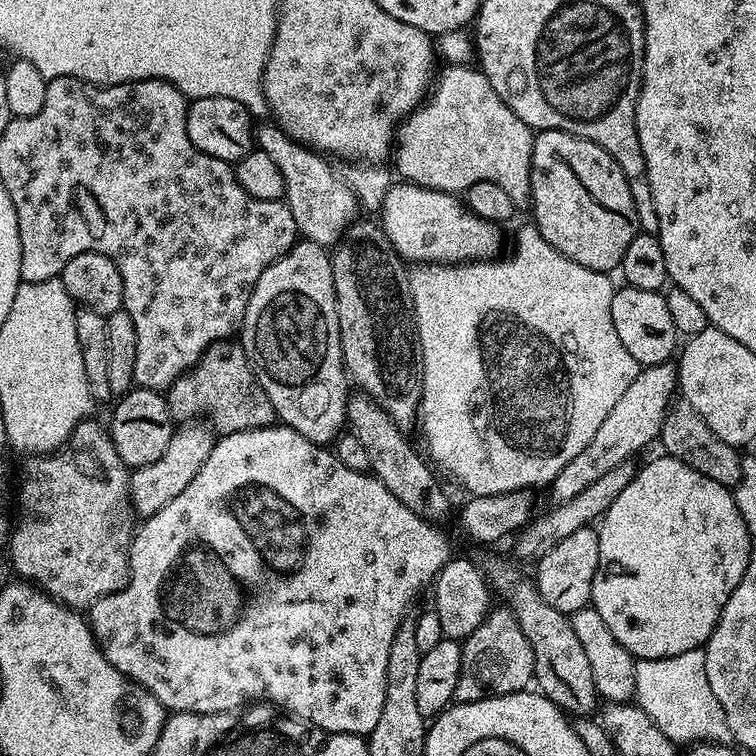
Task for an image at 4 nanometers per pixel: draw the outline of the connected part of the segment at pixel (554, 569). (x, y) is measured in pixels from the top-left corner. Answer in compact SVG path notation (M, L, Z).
M595 527L579 528L574 534L566 534L562 542L555 544L549 552L535 561L534 583L540 596L554 606L554 610L569 614L589 607L592 602L594 574L598 570L598 538Z

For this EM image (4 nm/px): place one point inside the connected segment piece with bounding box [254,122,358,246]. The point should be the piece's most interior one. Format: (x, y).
(322, 202)

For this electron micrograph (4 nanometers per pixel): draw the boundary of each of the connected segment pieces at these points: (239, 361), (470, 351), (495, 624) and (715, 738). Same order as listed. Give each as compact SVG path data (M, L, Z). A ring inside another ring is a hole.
M232 338L210 345L197 364L167 389L166 399L173 421L196 422L203 418L220 434L267 428L278 420L270 398L266 398L266 390L262 390L252 373L244 347Z
M527 222L516 232L516 249L512 256L501 258L474 259L463 263L417 264L411 269L408 281L412 291L412 315L416 318L416 335L420 345L420 363L424 373L424 385L420 395L418 428L424 431L424 444L428 447L426 456L441 473L453 476L473 497L494 496L507 492L536 490L539 484L551 485L552 479L598 434L606 414L614 410L614 402L622 398L626 386L634 382L641 365L622 346L614 330L614 318L610 318L610 302L614 291L613 277L603 272L586 270L578 262L570 262L566 254L558 254L546 238L536 229L535 223Z
M493 607L478 630L462 641L462 670L458 670L458 686L454 686L455 703L482 702L491 696L522 692L533 683L534 650L530 650L530 642L526 642L526 634L522 634L512 611L499 607Z
M704 649L686 650L686 654L674 654L674 658L661 660L636 660L634 670L634 697L640 709L677 745L691 746L697 742L728 744L730 737L726 726L726 714L710 690L706 678Z

